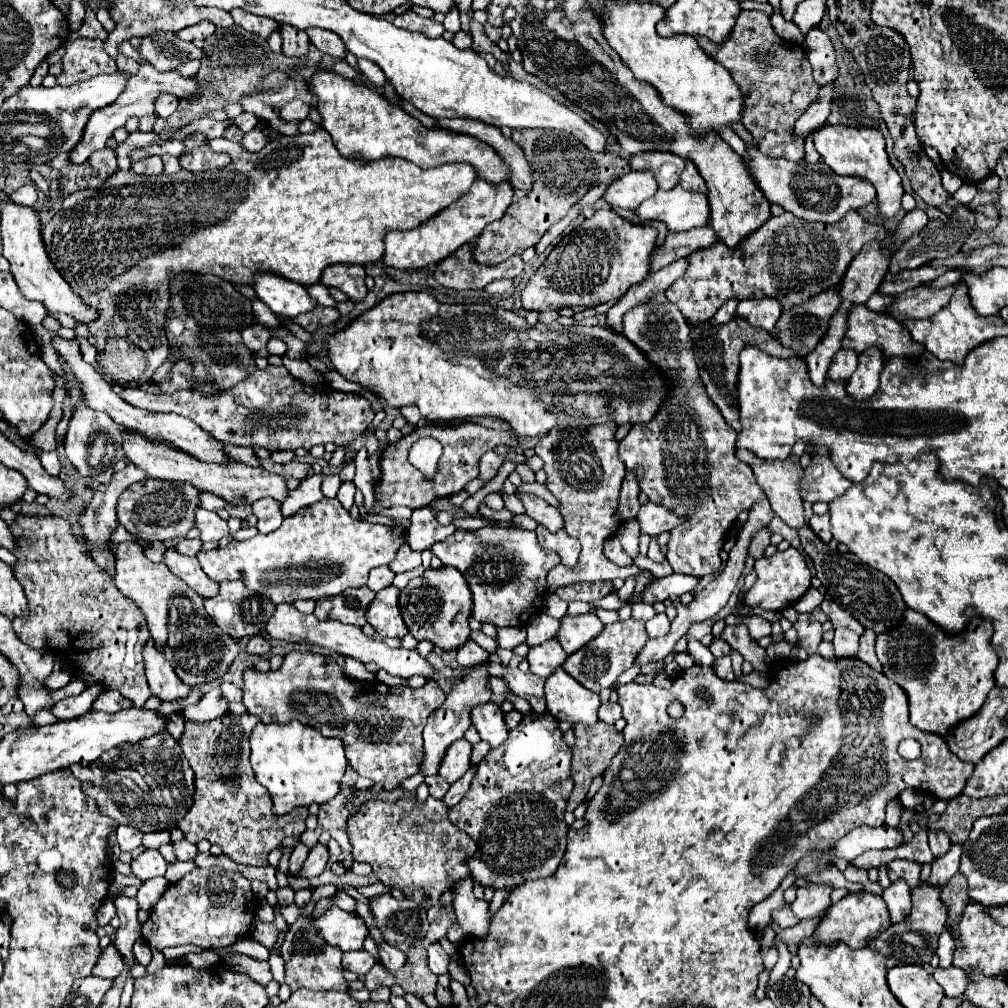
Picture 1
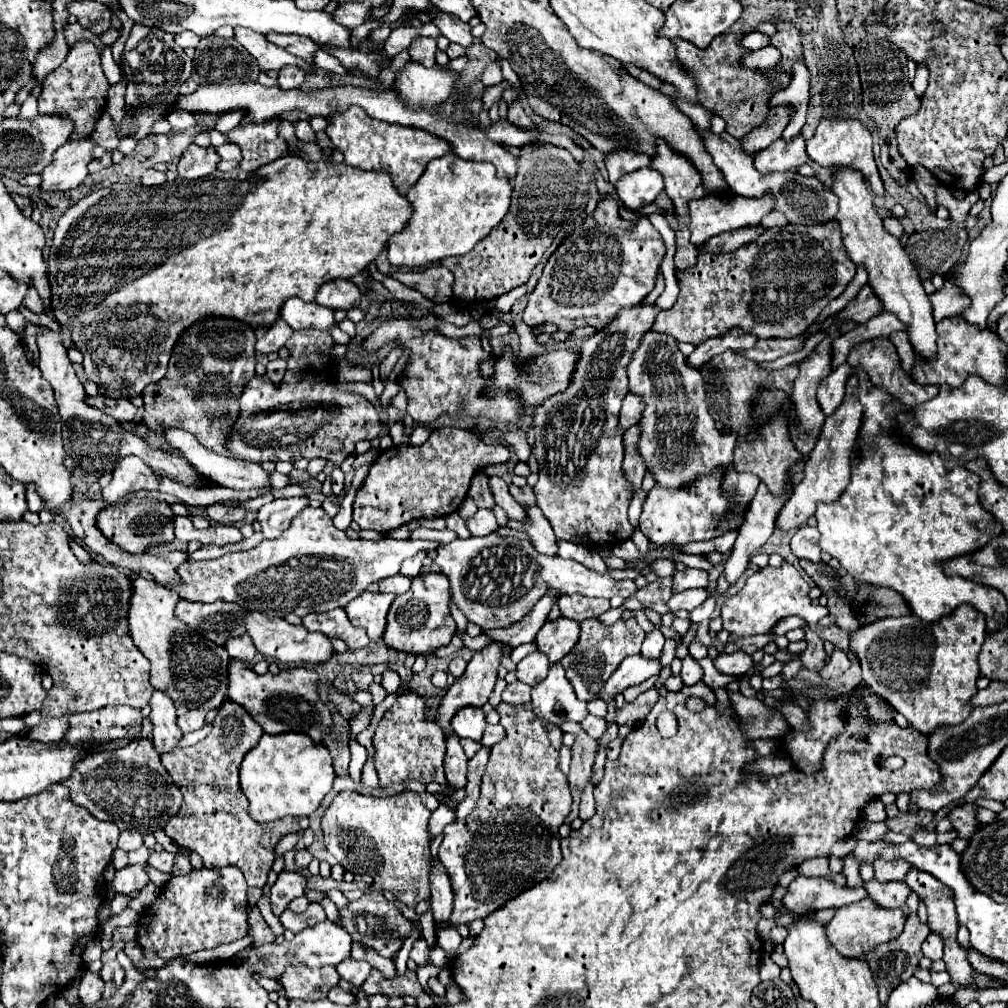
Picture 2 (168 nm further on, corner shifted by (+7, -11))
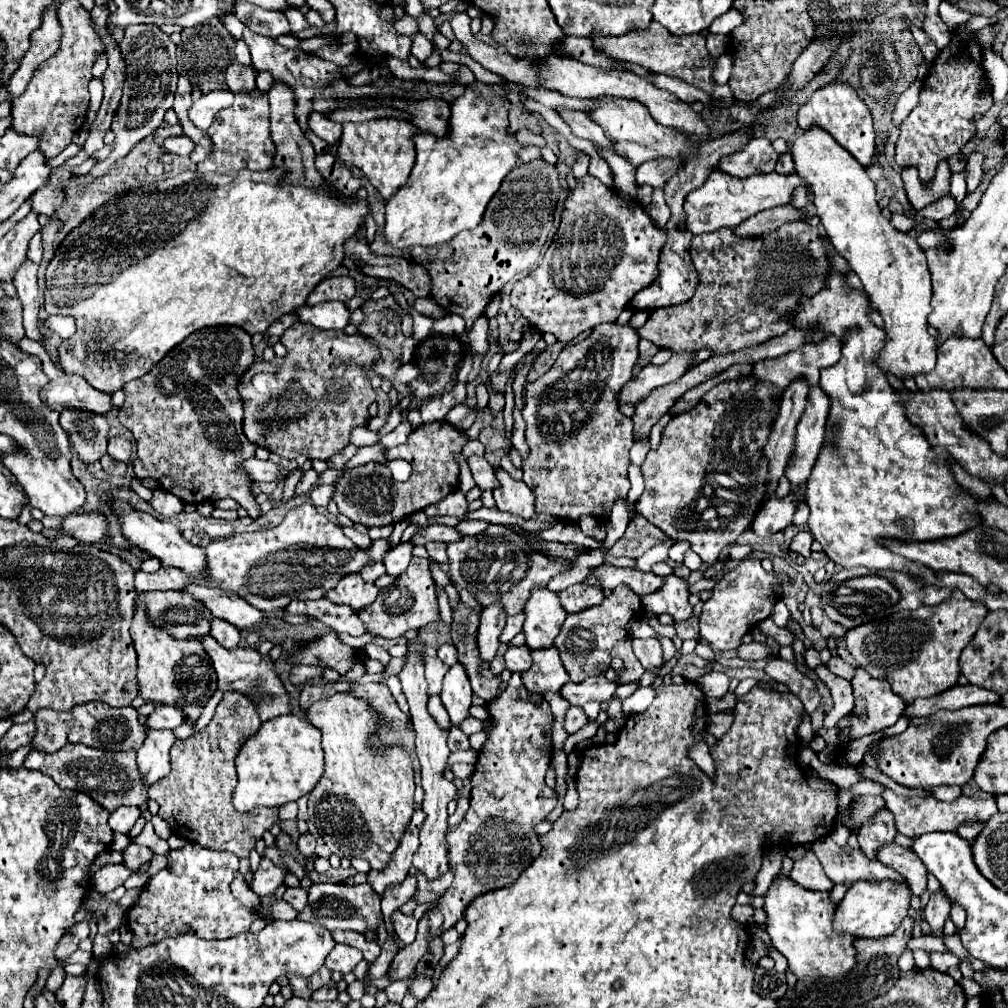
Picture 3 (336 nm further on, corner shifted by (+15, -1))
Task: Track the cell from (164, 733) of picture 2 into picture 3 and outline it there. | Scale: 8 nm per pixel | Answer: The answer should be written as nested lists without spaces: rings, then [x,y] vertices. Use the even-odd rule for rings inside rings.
[[[150,729],[144,745],[138,749],[138,771],[144,785],[152,785],[170,773],[170,747],[176,737],[168,729]]]

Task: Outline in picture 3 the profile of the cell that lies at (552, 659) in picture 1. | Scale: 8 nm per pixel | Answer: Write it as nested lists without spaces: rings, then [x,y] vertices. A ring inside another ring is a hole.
[[[522,645],[522,647],[508,647],[508,651],[506,651],[506,655],[504,655],[504,659],[506,659],[506,667],[508,667],[508,671],[512,671],[512,673],[522,673],[524,669],[530,669],[530,665],[532,665],[532,657],[530,657],[530,649],[526,647],[526,645]]]

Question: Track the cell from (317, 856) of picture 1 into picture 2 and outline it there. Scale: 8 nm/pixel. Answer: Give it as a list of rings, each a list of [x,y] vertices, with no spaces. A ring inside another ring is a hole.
[[[282,871],[278,875],[278,881],[272,885],[270,905],[274,915],[280,915],[288,903],[296,897],[302,897],[306,893],[306,877],[298,871]]]

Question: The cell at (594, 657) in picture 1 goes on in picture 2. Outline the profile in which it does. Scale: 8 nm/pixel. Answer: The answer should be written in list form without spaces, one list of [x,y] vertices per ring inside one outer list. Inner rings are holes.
[[[586,619],[584,623],[580,623],[580,627],[582,627],[580,641],[560,663],[566,671],[566,679],[572,683],[576,691],[576,697],[580,701],[592,701],[596,699],[596,695],[600,693],[600,687],[608,681],[612,671],[616,671],[616,667],[622,663],[622,659],[628,655],[640,653],[640,645],[646,633],[636,623],[636,619],[616,621],[612,627],[604,627],[596,619]]]

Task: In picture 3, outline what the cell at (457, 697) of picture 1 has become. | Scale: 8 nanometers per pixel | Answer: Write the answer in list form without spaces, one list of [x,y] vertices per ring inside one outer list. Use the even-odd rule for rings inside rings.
[[[488,605],[482,609],[482,621],[480,621],[480,629],[478,629],[478,649],[482,653],[484,665],[488,665],[496,651],[498,651],[498,637],[504,629],[504,621],[506,621],[506,613],[502,605]]]

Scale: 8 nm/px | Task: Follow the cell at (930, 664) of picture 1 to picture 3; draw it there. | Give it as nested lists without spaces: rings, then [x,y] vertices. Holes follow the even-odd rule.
[[[960,589],[940,605],[922,605],[916,611],[894,613],[888,619],[872,621],[846,631],[846,645],[850,655],[876,679],[884,679],[892,685],[906,703],[918,697],[932,697],[956,685],[960,677],[958,657],[978,631],[988,609],[980,601],[970,601]]]

